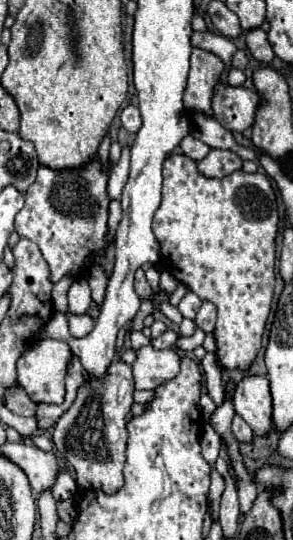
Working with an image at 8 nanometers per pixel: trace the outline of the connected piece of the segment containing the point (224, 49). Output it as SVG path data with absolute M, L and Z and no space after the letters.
M209 30L207 32L194 31L191 36L191 44L197 46L197 48L203 48L203 50L209 50L209 52L213 52L215 56L219 56L223 60L225 70L220 79L223 84L228 84L227 76L228 70L231 68L231 58L237 52L235 44L229 38L225 38L221 34L215 34L215 32L209 32Z

